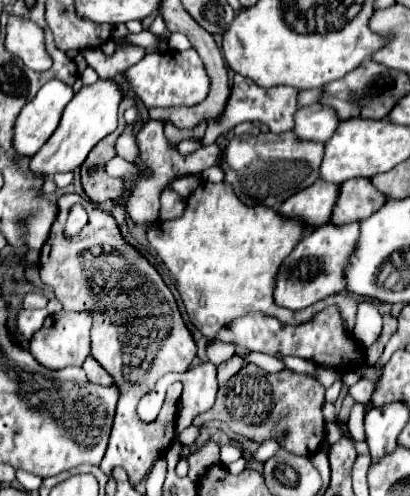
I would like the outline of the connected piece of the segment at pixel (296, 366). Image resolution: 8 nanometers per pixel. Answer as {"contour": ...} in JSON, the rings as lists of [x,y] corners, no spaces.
{"contour":[[[280,356],[280,360],[286,364],[286,368],[290,368],[294,372],[314,376],[314,364],[310,360],[304,360],[304,358],[298,358],[298,356]]]}

